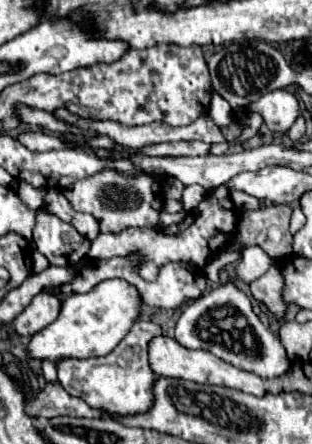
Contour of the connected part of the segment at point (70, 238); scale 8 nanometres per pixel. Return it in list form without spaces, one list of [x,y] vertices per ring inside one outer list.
[[[47,210],[37,212],[37,226],[33,230],[33,242],[37,250],[53,264],[53,266],[75,266],[79,264],[87,252],[91,242],[77,234],[73,226],[61,222],[55,214]]]

